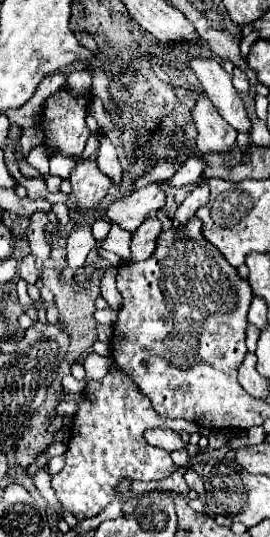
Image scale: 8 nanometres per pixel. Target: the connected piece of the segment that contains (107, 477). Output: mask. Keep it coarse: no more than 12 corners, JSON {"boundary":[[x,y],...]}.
{"boundary":[[120,370],[78,394],[52,488],[78,520],[178,470]]}

